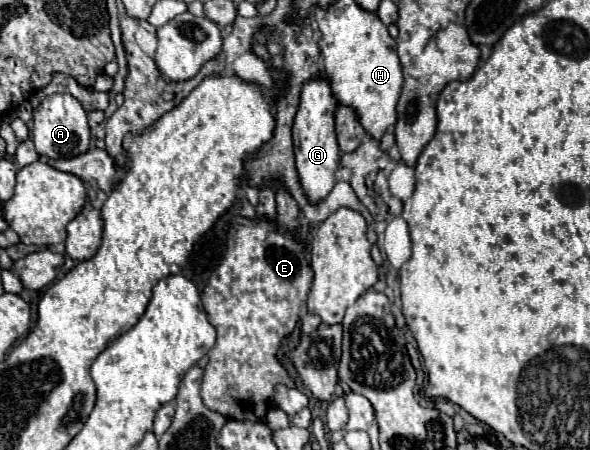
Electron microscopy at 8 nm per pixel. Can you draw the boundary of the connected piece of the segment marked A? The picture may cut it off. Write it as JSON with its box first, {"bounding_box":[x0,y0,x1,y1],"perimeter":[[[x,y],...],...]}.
{"bounding_box":[32,93,90,159],"perimeter":[[[54,93],[48,95],[38,109],[34,109],[34,127],[32,127],[32,141],[40,157],[46,159],[72,159],[82,155],[90,147],[90,127],[88,127],[88,113],[74,99],[70,93]]]}

